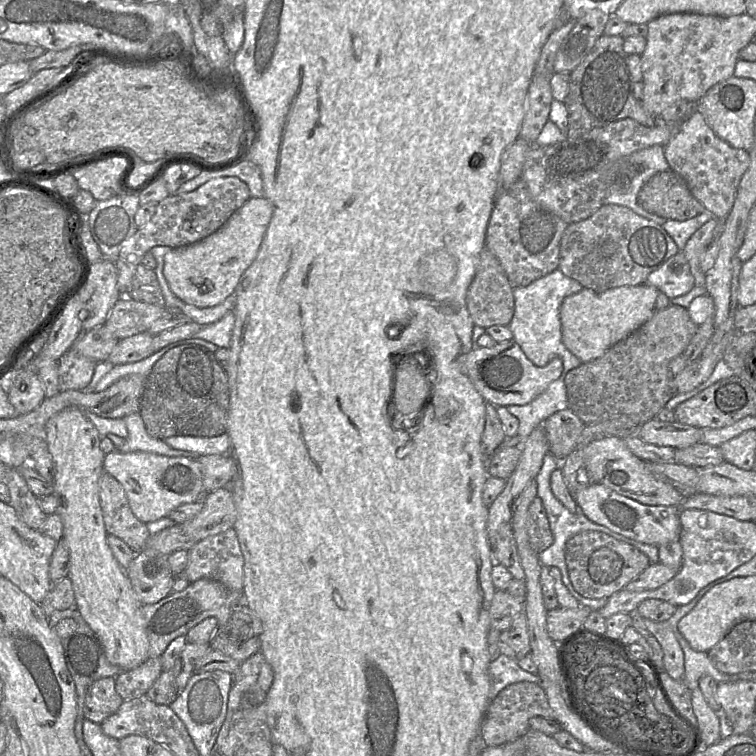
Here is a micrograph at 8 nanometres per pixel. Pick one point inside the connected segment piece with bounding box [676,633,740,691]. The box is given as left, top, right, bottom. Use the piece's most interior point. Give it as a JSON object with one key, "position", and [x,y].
{"position":[697,664]}

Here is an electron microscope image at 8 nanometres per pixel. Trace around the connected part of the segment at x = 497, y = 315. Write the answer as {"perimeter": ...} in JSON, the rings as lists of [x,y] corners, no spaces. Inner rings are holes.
{"perimeter":[[[484,246],[476,275],[466,297],[470,316],[477,326],[489,328],[494,325],[509,326],[515,311],[513,287],[498,259]]]}

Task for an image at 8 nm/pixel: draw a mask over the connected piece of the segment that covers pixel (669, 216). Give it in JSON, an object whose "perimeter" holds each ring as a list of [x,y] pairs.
{"perimeter":[[[671,169],[656,174],[644,185],[638,195],[638,203],[644,210],[666,220],[689,220],[706,210],[692,195],[686,182]]]}

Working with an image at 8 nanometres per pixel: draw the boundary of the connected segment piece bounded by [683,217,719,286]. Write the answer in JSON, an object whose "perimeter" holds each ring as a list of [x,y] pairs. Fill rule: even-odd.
{"perimeter":[[[713,217],[703,224],[687,241],[683,254],[687,258],[696,286],[705,286],[706,274],[700,268],[701,257],[711,242],[719,220]]]}

